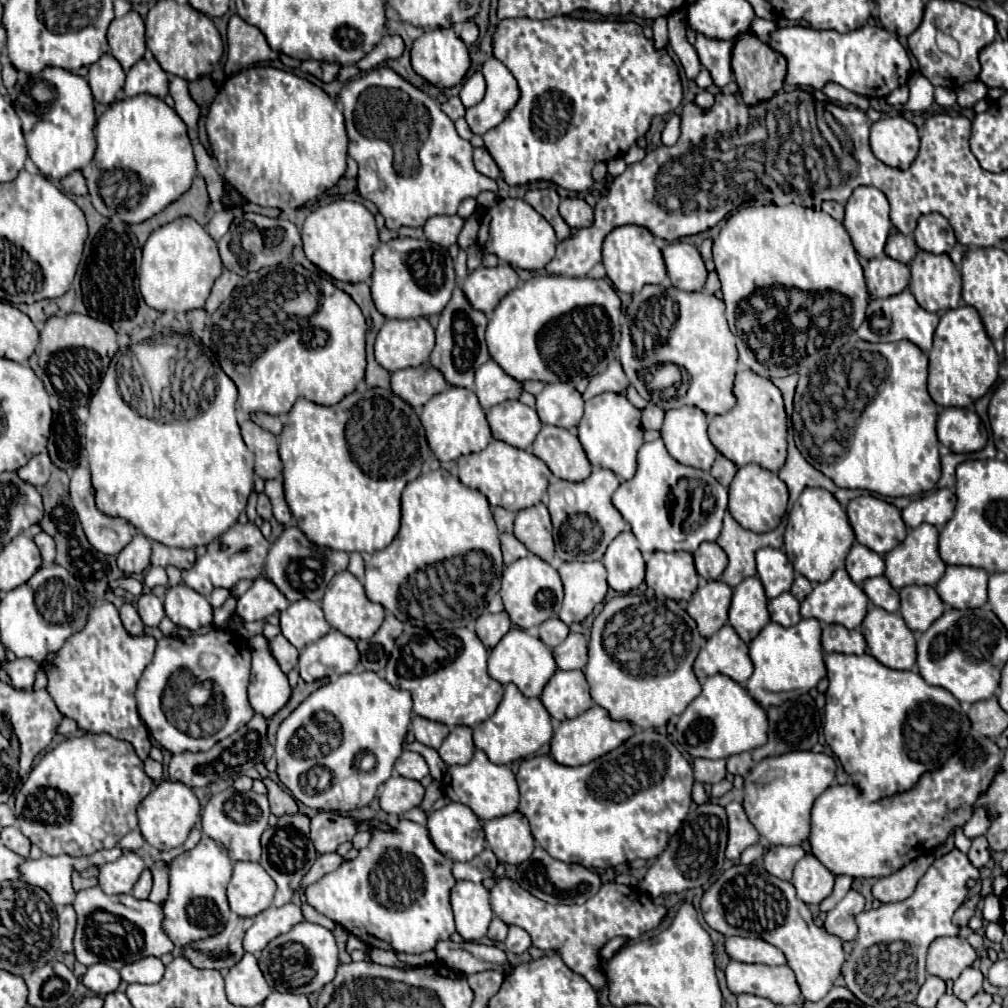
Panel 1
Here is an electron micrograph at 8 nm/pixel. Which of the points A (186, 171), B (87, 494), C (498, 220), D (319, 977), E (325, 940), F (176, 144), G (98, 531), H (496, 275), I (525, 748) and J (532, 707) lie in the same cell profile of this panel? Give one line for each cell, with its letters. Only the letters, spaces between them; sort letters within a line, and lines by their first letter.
A F
B G
C
D E
H
I J

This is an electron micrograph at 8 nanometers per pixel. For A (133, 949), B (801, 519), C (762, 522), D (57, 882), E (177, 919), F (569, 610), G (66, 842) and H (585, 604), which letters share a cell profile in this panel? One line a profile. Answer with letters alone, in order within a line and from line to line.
A
B
C
D
E
F H
G

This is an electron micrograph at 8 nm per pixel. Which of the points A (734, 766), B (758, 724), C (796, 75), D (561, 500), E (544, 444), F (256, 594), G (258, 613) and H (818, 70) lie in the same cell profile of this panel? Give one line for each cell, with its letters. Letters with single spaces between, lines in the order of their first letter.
A
B
C H
D
E
F G

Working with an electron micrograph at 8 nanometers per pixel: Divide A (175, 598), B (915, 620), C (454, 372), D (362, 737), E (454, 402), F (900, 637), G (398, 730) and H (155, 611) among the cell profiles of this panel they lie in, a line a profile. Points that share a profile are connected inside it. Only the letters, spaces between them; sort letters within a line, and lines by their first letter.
A
B
C
D G
E
F
H

